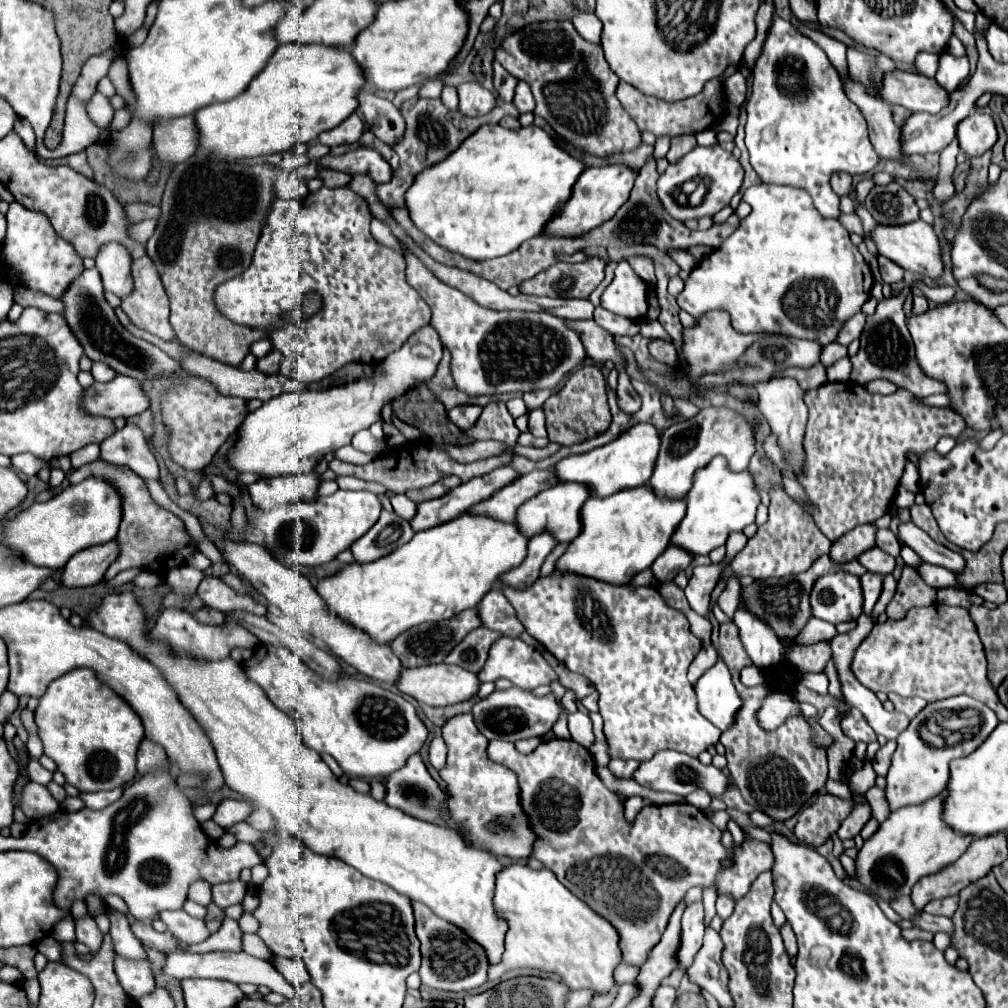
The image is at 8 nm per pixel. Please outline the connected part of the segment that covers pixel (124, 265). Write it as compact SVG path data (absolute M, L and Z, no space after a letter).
M110 242L102 246L102 250L96 256L96 268L102 276L104 288L112 290L118 298L128 296L134 288L130 276L130 264L132 258L128 250L118 242Z

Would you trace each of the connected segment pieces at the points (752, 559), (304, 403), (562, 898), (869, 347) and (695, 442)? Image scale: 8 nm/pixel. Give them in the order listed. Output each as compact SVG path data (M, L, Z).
M782 484L770 486L770 514L764 526L758 526L758 532L748 540L746 548L734 556L730 562L730 570L736 576L796 576L804 572L818 556L828 554L830 540L822 534L814 518L796 504L796 500L786 492Z
M426 326L420 332L416 332L412 338L408 338L398 352L392 352L390 356L384 358L384 370L386 370L384 376L374 374L372 380L362 378L352 384L322 390L322 392L298 390L298 392L290 392L284 396L272 398L272 400L264 402L258 410L250 412L246 416L246 420L240 424L240 428L236 430L236 440L226 454L226 460L228 460L230 468L234 468L236 472L240 472L240 474L252 472L262 478L282 476L282 474L310 474L326 454L332 454L338 448L350 444L350 440L356 432L360 432L360 430L368 428L372 422L376 422L380 418L378 414L382 412L382 406L386 400L394 400L398 394L410 390L416 380L422 380L422 382L428 380L434 374L440 358L442 358L440 338L436 336L436 332L428 330L428 326Z
M506 866L496 876L496 896L494 906L498 914L510 924L506 932L506 952L502 954L502 962L488 968L488 980L500 980L500 976L510 968L534 968L542 972L556 974L570 990L592 990L596 996L614 994L616 980L614 970L622 962L622 948L620 948L620 934L604 916L594 912L586 902L576 898L558 878L542 868L530 870L526 866Z
M904 292L898 296L892 296L888 300L886 298L880 300L876 312L872 316L868 316L868 324L860 336L860 350L852 358L854 368L852 368L850 378L856 384L866 384L870 380L884 378L884 380L896 384L898 388L910 390L918 398L924 398L930 394L944 394L944 386L938 380L928 380L928 376L924 376L924 372L920 372L920 368L916 364L912 338L906 328L906 316L904 316L902 304L904 304Z
M706 408L700 410L690 420L670 424L660 436L662 438L660 452L648 486L660 498L666 500L684 498L684 492L692 488L692 472L708 464L714 456L724 456L732 472L744 472L748 468L750 456L756 450L752 426L754 426L752 422L744 420L740 414L728 408Z

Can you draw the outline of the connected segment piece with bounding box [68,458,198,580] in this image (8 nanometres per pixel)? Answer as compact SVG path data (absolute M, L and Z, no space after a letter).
M94 460L90 464L84 464L82 468L74 470L68 474L70 484L78 484L86 478L102 478L108 484L112 484L116 488L116 492L122 498L122 522L120 522L120 530L116 536L116 544L118 544L118 558L110 564L110 568L106 570L106 580L112 580L118 572L134 568L134 566L142 566L142 568L154 568L158 560L162 560L164 556L170 556L170 568L182 566L186 564L188 556L194 554L198 548L192 542L192 538L188 536L182 520L178 516L174 516L170 510L164 510L162 506L158 506L146 488L146 482L134 474L130 468L126 466L118 466L118 464L110 464L106 460Z

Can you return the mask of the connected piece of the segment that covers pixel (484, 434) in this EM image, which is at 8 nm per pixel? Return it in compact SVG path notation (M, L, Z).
M500 400L500 402L486 404L476 422L476 428L472 428L472 432L466 432L466 434L470 434L474 440L494 438L494 440L502 440L508 446L512 446L516 444L520 430L516 428L514 418L510 416L506 404Z

